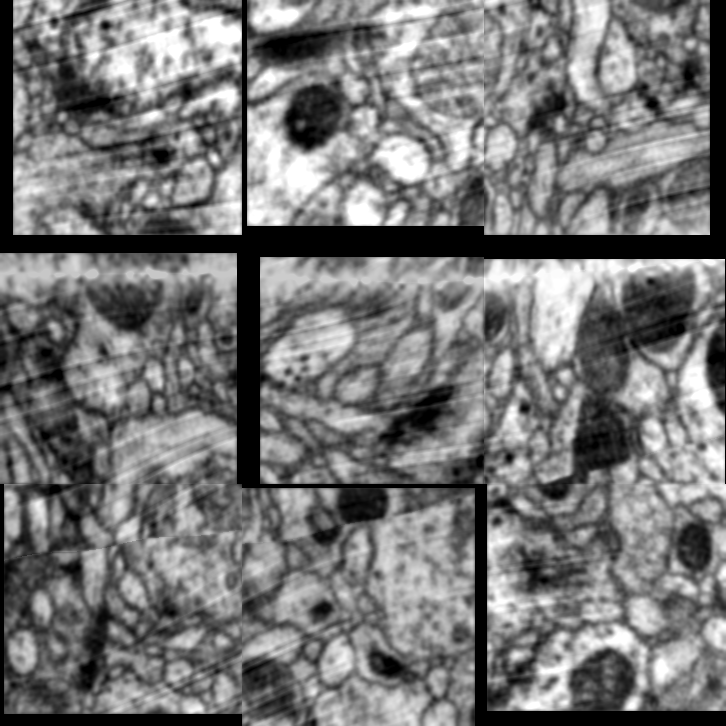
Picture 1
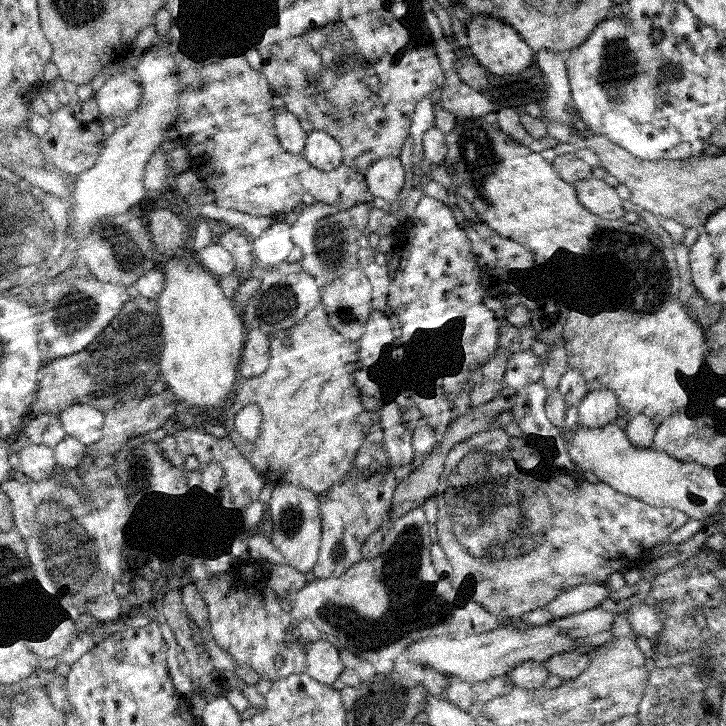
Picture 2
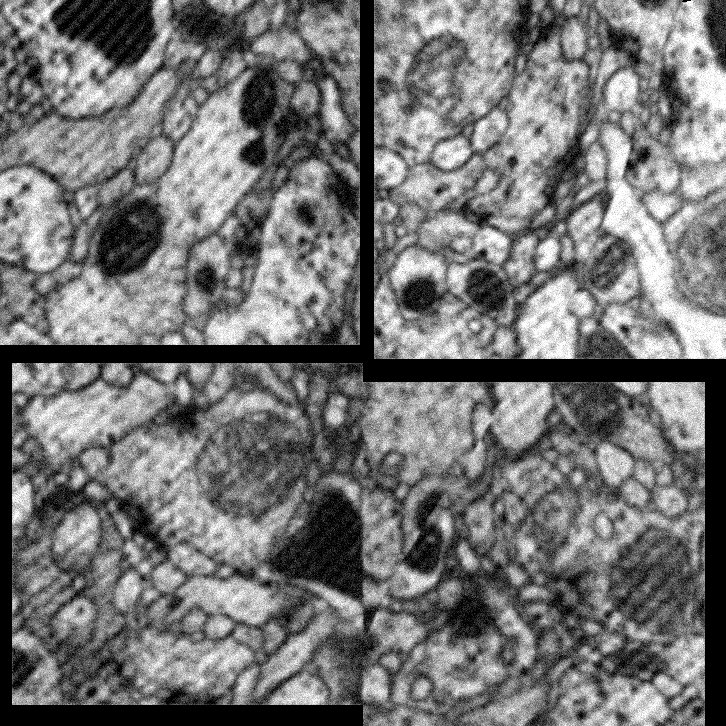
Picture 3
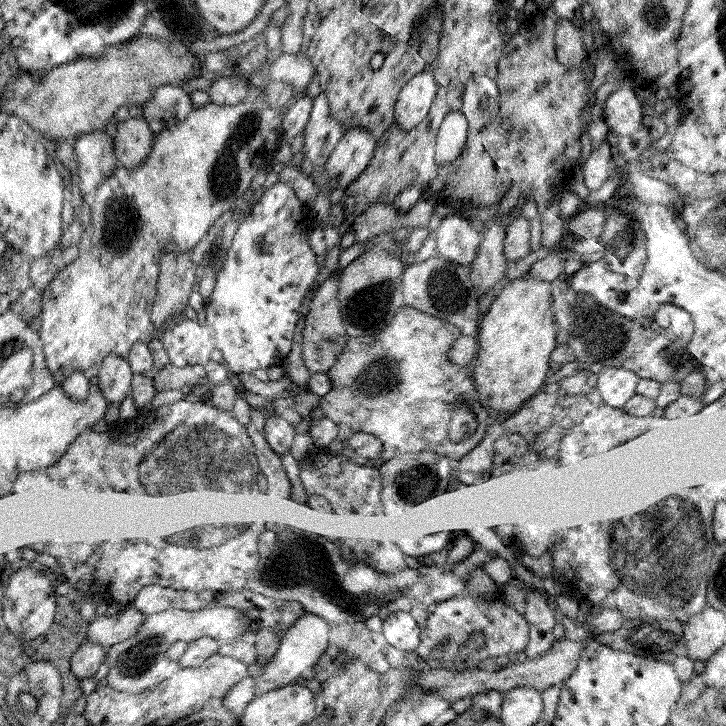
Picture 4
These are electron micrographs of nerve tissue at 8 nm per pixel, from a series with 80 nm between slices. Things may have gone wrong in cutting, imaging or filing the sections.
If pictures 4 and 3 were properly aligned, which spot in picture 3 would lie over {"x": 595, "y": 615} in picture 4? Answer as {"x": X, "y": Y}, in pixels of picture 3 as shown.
{"x": 584, "y": 644}

